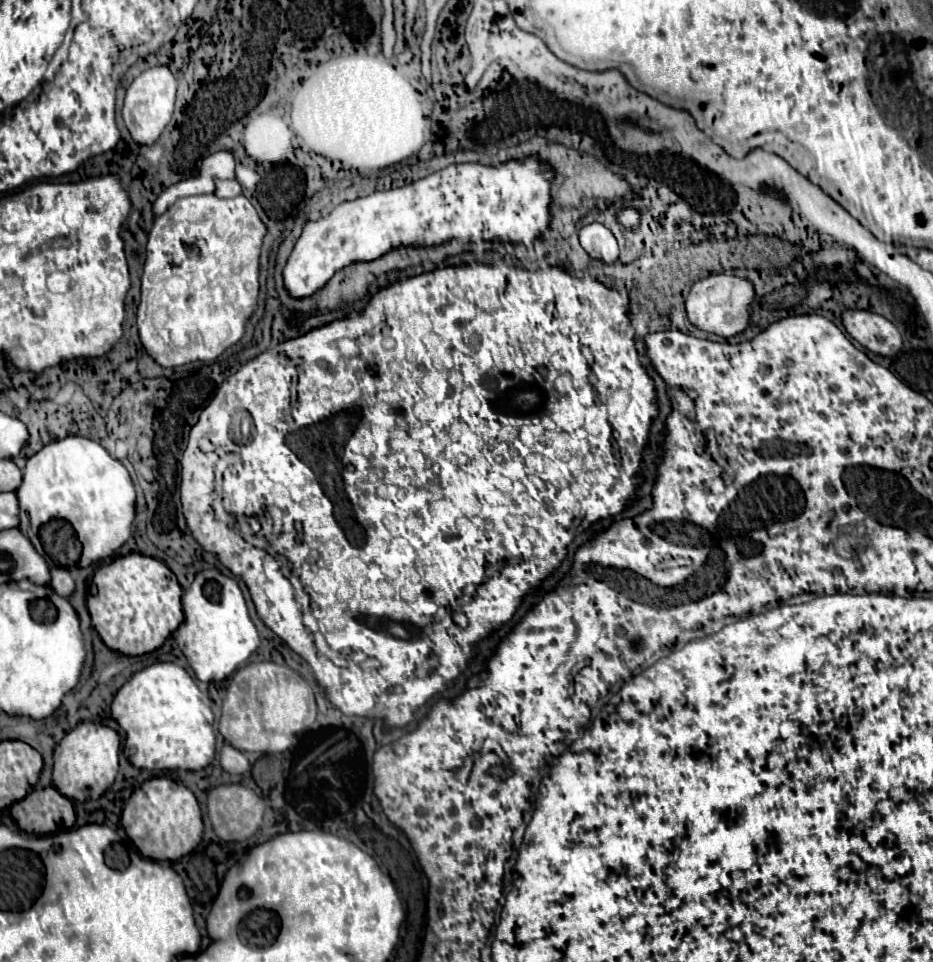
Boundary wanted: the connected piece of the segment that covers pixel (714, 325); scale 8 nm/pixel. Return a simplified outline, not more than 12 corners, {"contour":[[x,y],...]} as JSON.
{"contour":[[712,274],[686,298],[696,328],[732,338],[750,326],[752,280]]}

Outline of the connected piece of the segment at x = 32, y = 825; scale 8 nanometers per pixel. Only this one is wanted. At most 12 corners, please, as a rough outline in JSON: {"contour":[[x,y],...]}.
{"contour":[[54,786],[12,804],[28,834],[70,830],[74,806]]}

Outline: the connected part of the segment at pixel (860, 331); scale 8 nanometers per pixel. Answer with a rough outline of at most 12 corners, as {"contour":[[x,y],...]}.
{"contour":[[844,310],[856,342],[880,356],[902,348],[896,326],[872,310]]}

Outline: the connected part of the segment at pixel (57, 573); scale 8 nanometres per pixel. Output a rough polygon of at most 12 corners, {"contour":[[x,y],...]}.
{"contour":[[52,568],[50,586],[68,598],[74,592],[74,580],[64,568]]}

